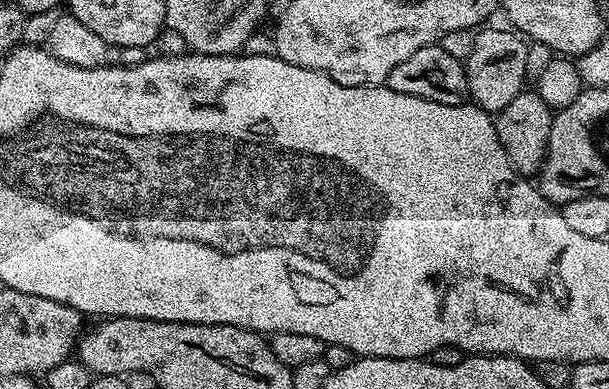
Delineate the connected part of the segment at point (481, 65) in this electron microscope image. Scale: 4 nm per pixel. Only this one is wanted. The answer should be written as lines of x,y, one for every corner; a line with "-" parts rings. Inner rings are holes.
483,27
475,33
475,42
473,43
473,52
469,54
469,59
465,62
467,70
467,96
474,104
478,105
480,109
484,109
489,114
498,115
502,109
509,107
509,103
513,103
513,99
517,99
517,95
524,92
525,86
528,84
527,79
527,47
528,42
524,40
518,32
507,29
487,29
491,27

